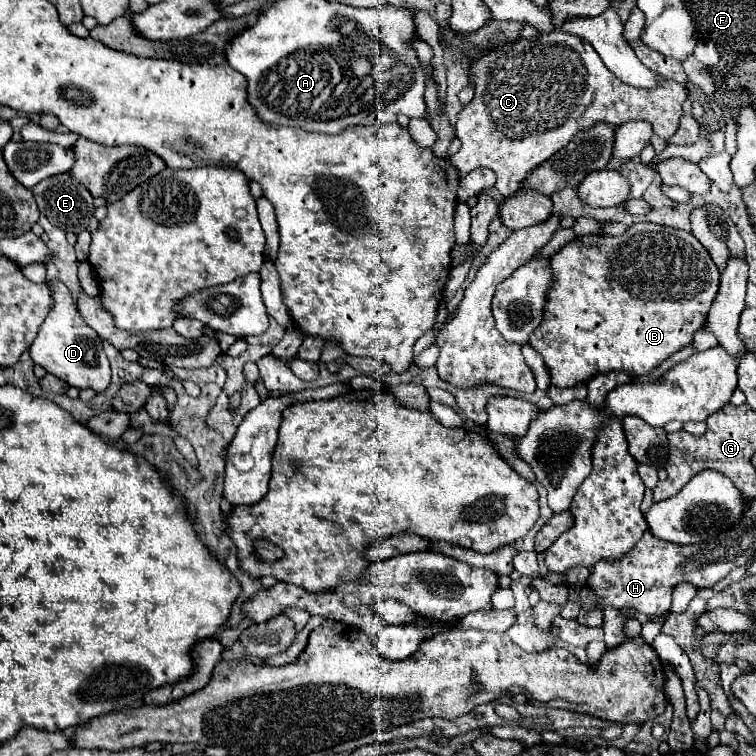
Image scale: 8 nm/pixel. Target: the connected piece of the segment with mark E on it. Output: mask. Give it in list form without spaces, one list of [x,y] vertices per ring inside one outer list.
[[[68,173],[50,177],[32,191],[36,195],[40,213],[44,213],[52,225],[72,233],[86,229],[88,217],[92,217],[94,211],[92,195]]]

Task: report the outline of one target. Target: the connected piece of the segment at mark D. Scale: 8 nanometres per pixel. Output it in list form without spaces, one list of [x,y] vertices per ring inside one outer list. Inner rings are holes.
[[[52,279],[48,283],[48,289],[50,289],[50,295],[54,297],[52,309],[46,321],[40,325],[38,335],[34,337],[32,345],[28,347],[32,361],[44,367],[48,373],[60,377],[62,381],[68,381],[68,385],[72,387],[78,387],[78,389],[92,387],[96,393],[104,391],[110,383],[110,365],[108,365],[106,353],[102,351],[102,339],[80,317],[74,305],[72,293],[62,281]]]

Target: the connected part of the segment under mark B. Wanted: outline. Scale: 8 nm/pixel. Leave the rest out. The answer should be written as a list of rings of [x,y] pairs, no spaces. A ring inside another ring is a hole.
[[[636,223],[632,225],[624,235],[618,237],[610,237],[610,235],[586,235],[586,237],[576,237],[574,241],[570,241],[568,245],[564,245],[556,255],[550,257],[550,265],[554,269],[554,287],[548,293],[548,303],[544,309],[544,321],[542,325],[532,333],[530,337],[530,345],[542,353],[546,367],[550,371],[552,377],[552,385],[556,387],[574,387],[574,385],[582,385],[586,381],[590,381],[592,377],[600,375],[600,373],[608,373],[608,371],[624,371],[630,377],[638,377],[638,375],[648,375],[652,373],[658,365],[662,365],[672,353],[680,351],[686,345],[692,345],[692,337],[696,333],[696,329],[702,329],[706,325],[706,317],[708,317],[708,309],[718,293],[718,285],[720,285],[720,271],[716,269],[716,263],[710,261],[708,251],[704,249],[704,245],[700,245],[696,241],[696,237],[688,231],[682,229],[672,229],[672,227],[662,227],[662,225],[654,225],[654,223]]]

